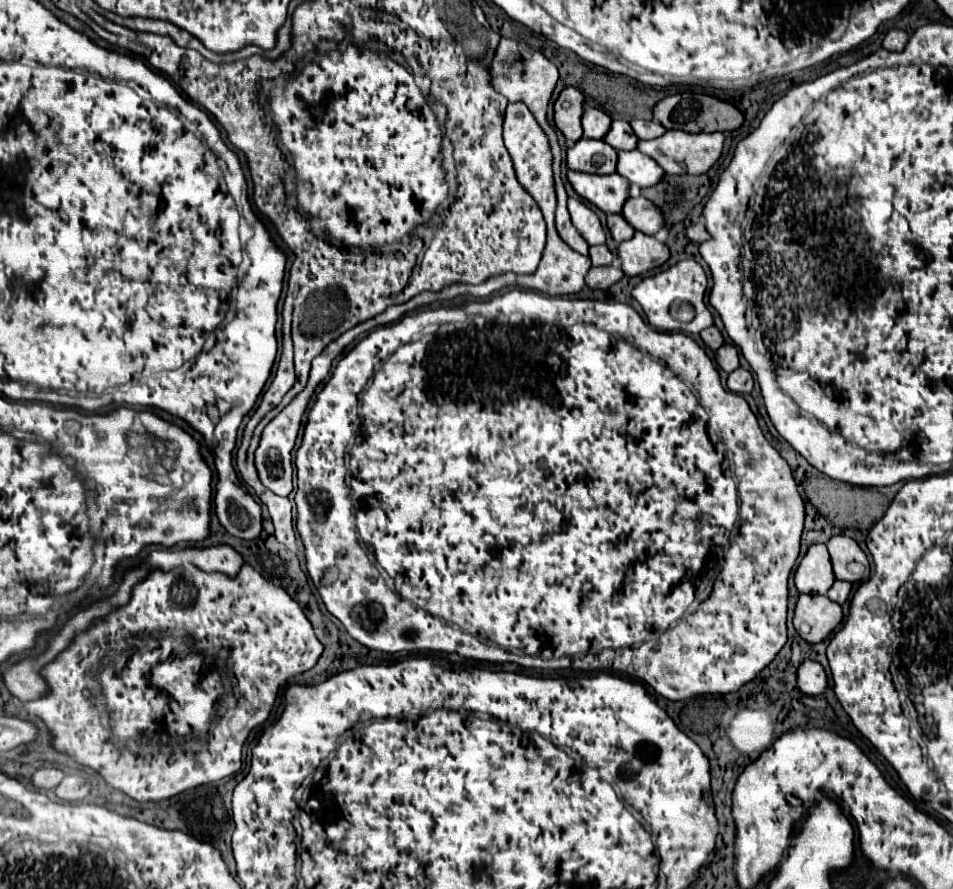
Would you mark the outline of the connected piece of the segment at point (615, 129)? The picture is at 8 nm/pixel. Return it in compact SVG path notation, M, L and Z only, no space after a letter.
M612 121L606 141L616 151L632 151L638 147L638 137L634 137L634 131L630 129L628 121Z

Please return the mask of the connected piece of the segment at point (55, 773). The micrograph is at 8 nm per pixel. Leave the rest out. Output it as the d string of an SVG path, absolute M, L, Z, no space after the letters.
M48 767L48 769L38 769L34 775L32 775L32 783L38 787L38 789L46 789L46 791L52 791L56 789L62 779L66 777L66 773L62 769L56 769L56 767Z

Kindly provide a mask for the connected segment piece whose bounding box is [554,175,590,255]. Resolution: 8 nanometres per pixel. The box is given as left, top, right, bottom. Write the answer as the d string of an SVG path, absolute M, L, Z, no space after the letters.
M562 175L554 177L556 179L556 195L558 195L558 209L556 209L556 229L560 233L560 237L578 253L582 255L588 255L588 249L590 245L586 243L586 239L582 239L582 235L578 233L578 229L572 225L570 221L570 213L566 209L566 189L564 189L564 181L562 181Z

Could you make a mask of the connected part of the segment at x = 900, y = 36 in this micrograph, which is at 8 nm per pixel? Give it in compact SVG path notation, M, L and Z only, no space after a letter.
M890 29L890 31L886 33L882 45L884 45L888 51L902 51L902 49L906 47L906 41L908 41L908 35L906 35L904 31L900 31L900 29Z

